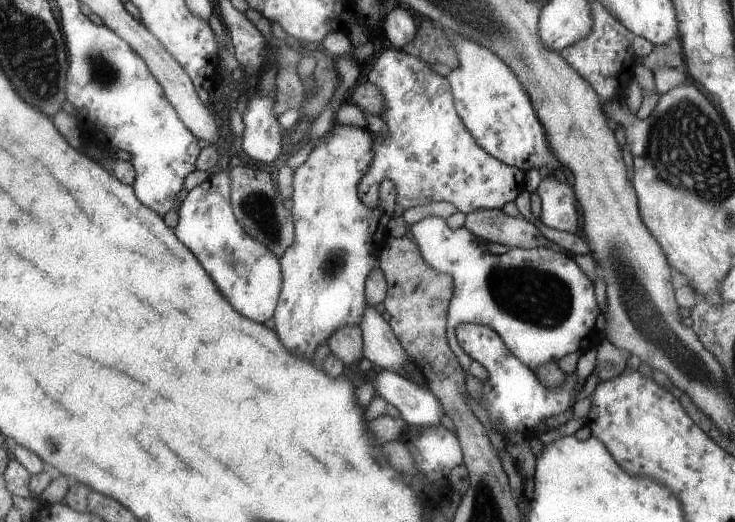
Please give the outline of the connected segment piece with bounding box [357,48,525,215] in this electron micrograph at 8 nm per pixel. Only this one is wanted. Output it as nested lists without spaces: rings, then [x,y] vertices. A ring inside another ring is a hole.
[[[388,48],[378,56],[370,70],[369,81],[383,91],[384,102],[387,103],[380,118],[388,126],[388,136],[375,136],[375,157],[357,186],[358,197],[368,208],[376,208],[380,204],[380,184],[384,179],[389,179],[396,184],[396,202],[401,210],[426,206],[432,202],[449,202],[452,209],[465,215],[476,210],[501,210],[525,190],[525,172],[488,154],[479,145],[463,119],[459,117],[458,111],[454,110],[455,98],[451,83],[446,77],[438,76],[432,67],[430,63],[408,54],[404,49]]]

